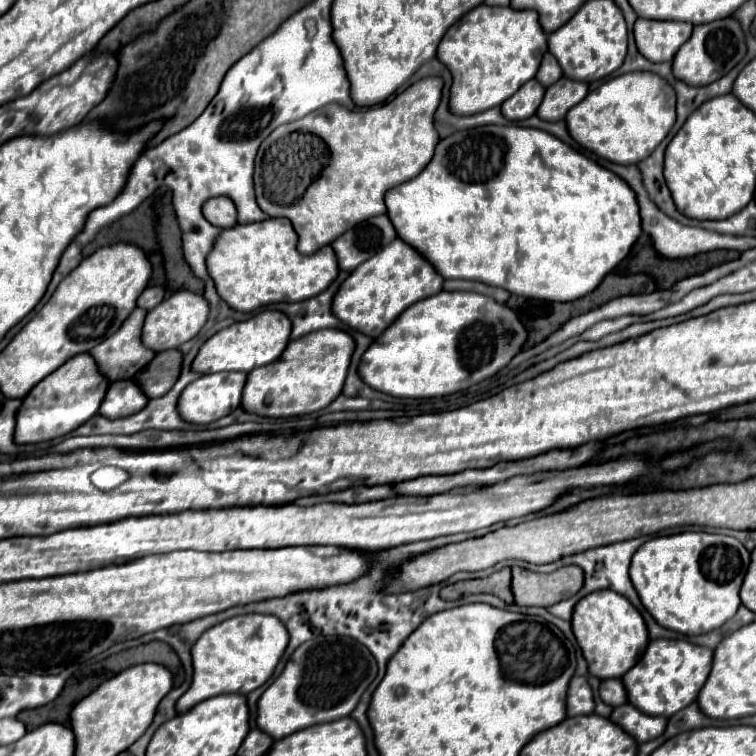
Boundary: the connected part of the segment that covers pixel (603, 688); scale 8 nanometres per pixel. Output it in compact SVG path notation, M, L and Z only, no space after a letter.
M610 678L610 680L602 680L600 682L600 688L598 688L598 694L602 698L604 704L608 706L622 706L626 704L626 690L622 686L622 682L618 678Z

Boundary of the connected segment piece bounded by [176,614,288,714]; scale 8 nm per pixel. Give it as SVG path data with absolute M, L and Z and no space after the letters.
M246 614L212 626L192 646L192 684L178 698L176 712L186 712L198 702L218 694L248 694L250 690L256 690L274 674L274 668L280 662L286 646L288 632L276 616Z

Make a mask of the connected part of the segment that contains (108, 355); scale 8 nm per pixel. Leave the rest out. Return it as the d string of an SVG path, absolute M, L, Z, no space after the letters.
M134 308L130 316L122 322L116 334L108 336L90 350L90 356L96 360L100 374L108 382L132 378L140 372L156 354L142 346L140 342L140 326L144 324L146 310Z

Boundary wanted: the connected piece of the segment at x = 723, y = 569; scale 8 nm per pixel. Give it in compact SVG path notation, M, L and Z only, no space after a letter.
M680 532L672 536L658 536L640 550L636 550L630 566L630 580L640 596L642 606L650 612L650 616L668 630L680 632L684 636L706 634L720 628L726 620L730 620L740 606L740 586L744 574L750 564L750 552L732 536L708 534L708 532Z

